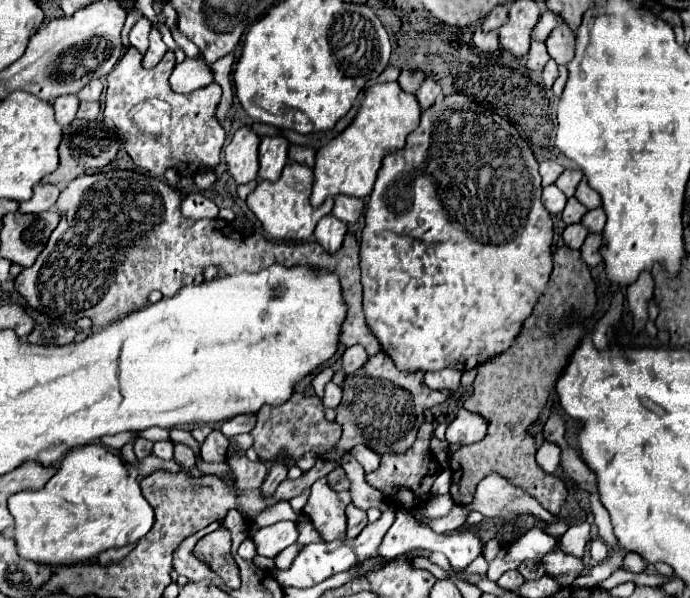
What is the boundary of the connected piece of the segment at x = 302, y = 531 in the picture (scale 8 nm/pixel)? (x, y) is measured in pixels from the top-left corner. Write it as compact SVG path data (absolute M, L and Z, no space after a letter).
M297 522L297 528L299 528L299 540L297 540L297 544L305 546L309 542L319 542L321 540L321 536L313 530L313 526L309 522Z

